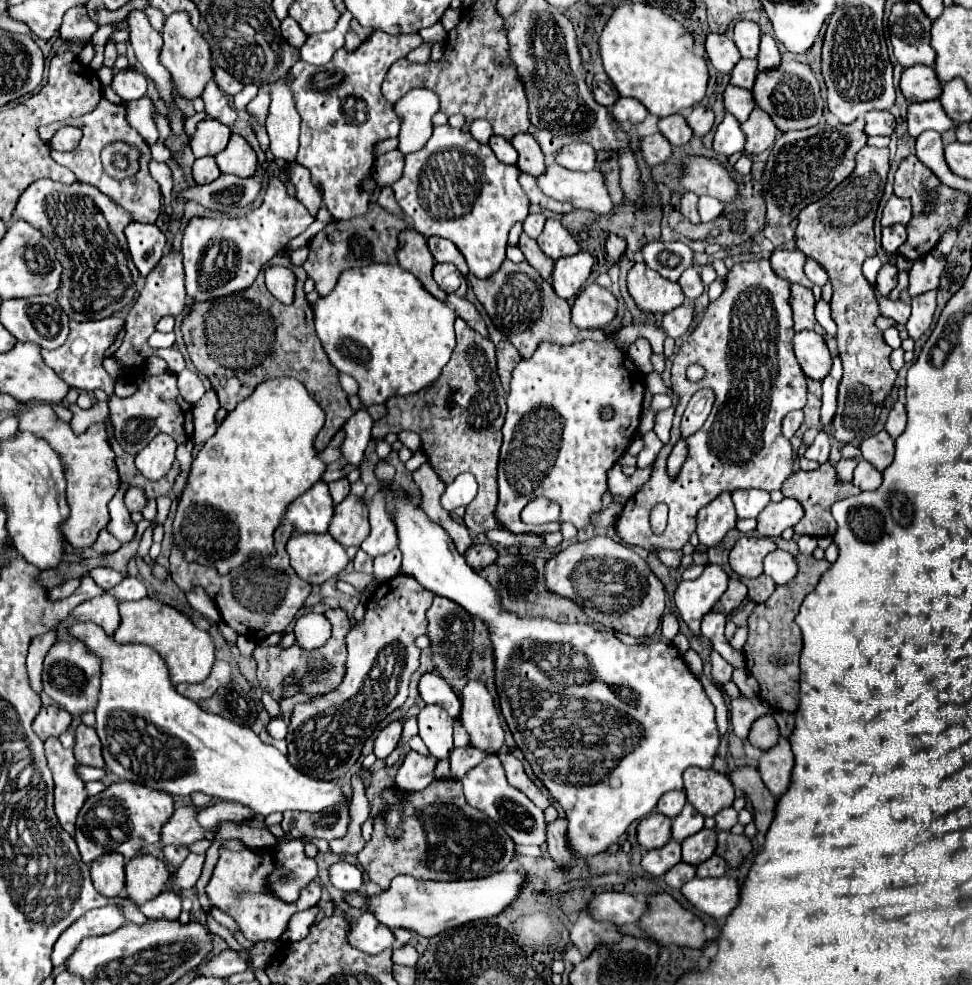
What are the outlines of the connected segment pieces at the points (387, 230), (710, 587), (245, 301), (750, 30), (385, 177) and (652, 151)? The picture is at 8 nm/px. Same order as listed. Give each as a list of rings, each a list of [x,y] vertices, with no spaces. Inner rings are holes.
[[[372,201],[366,215],[354,217],[348,221],[332,221],[330,225],[326,225],[324,231],[314,235],[312,241],[308,243],[310,255],[302,267],[306,269],[308,277],[312,277],[316,281],[316,291],[324,297],[334,289],[334,285],[344,269],[364,267],[364,265],[372,265],[372,263],[398,263],[396,261],[398,235],[406,227],[408,227],[406,221],[398,219],[396,215],[390,215],[376,201]]]
[[[706,565],[704,573],[698,579],[682,581],[678,585],[676,595],[674,595],[676,597],[676,607],[678,607],[680,615],[682,615],[682,619],[688,623],[692,633],[700,633],[700,621],[702,621],[704,613],[708,613],[714,607],[714,603],[722,597],[726,587],[728,587],[728,575],[726,575],[724,569],[720,569],[720,565]]]
[[[294,267],[294,271],[298,271],[298,283],[296,283],[296,299],[294,299],[294,305],[284,305],[280,303],[264,285],[264,271],[258,275],[258,279],[252,283],[252,287],[244,289],[244,291],[238,291],[234,295],[228,295],[228,297],[216,297],[216,299],[210,299],[210,301],[200,301],[200,303],[194,303],[190,307],[190,313],[184,315],[184,321],[182,321],[182,337],[184,337],[184,343],[186,343],[186,351],[194,363],[194,367],[198,371],[202,371],[210,383],[214,385],[214,391],[218,393],[220,397],[220,405],[226,409],[226,411],[234,411],[236,405],[240,401],[244,401],[254,389],[256,385],[260,385],[262,381],[266,381],[268,377],[296,377],[300,383],[304,383],[304,387],[308,389],[308,393],[318,401],[318,405],[326,411],[326,423],[324,427],[320,429],[318,437],[316,437],[316,449],[318,451],[324,451],[326,445],[330,443],[330,439],[342,429],[342,425],[354,415],[354,409],[350,407],[348,403],[348,395],[342,391],[340,387],[340,379],[338,379],[338,371],[336,367],[330,365],[326,353],[322,351],[322,345],[316,337],[316,331],[314,331],[314,313],[312,313],[312,307],[306,299],[306,293],[304,293],[304,281],[306,281],[306,273],[302,267]],[[236,349],[270,349],[268,357],[264,357],[264,365],[258,365],[254,369],[248,369],[248,371],[242,371],[242,369],[232,369],[232,367],[224,367],[224,363],[234,363],[234,351]]]
[[[738,21],[734,27],[734,43],[744,55],[758,55],[760,43],[760,27],[752,21]]]
[[[394,149],[376,159],[372,177],[378,187],[388,187],[400,179],[402,169],[404,169],[404,155],[398,149]]]
[[[654,133],[654,135],[640,139],[640,151],[648,165],[658,165],[658,163],[670,159],[672,145],[660,133]]]

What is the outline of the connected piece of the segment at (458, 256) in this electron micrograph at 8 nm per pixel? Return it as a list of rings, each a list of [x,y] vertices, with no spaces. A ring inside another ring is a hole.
[[[428,237],[428,245],[430,245],[430,251],[432,251],[432,255],[434,255],[434,259],[438,263],[452,263],[452,265],[456,265],[456,269],[462,275],[468,273],[466,259],[464,259],[464,255],[458,251],[458,247],[452,241],[440,239],[440,237]]]

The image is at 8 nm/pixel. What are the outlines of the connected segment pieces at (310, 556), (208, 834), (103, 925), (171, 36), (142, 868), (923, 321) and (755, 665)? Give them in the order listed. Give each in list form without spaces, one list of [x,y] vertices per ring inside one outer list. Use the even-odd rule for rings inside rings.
[[[296,533],[290,537],[286,549],[298,577],[312,585],[322,585],[324,581],[336,577],[350,561],[346,549],[336,543],[330,533]]]
[[[178,807],[174,811],[174,815],[170,817],[170,821],[164,825],[162,829],[162,843],[164,845],[192,845],[196,841],[208,839],[214,841],[218,827],[212,829],[204,829],[198,821],[196,821],[196,813],[198,807]]]
[[[106,905],[100,909],[88,911],[84,917],[80,917],[76,923],[72,923],[56,941],[52,951],[52,965],[60,967],[68,959],[68,955],[76,949],[76,945],[92,935],[106,935],[114,929],[122,927],[126,923],[126,917],[122,913],[120,905]]]
[[[182,11],[172,13],[166,19],[162,35],[164,35],[164,47],[162,47],[162,53],[160,53],[160,61],[172,73],[172,81],[174,81],[178,93],[186,99],[200,97],[206,83],[214,75],[212,73],[212,53],[210,53],[210,47],[208,47],[206,39],[202,37],[202,33],[196,27],[192,27],[190,15],[182,13]]]
[[[136,855],[126,861],[126,893],[138,907],[164,891],[168,869],[154,855]]]
[[[936,289],[912,299],[912,315],[906,323],[906,329],[914,341],[920,339],[928,331],[928,327],[932,323],[934,309],[936,309]]]
[[[798,555],[796,559],[800,567],[798,575],[786,585],[776,585],[776,591],[770,595],[770,599],[758,603],[752,609],[748,617],[748,641],[744,645],[746,665],[760,685],[760,697],[768,701],[768,705],[772,705],[774,709],[782,709],[788,713],[796,711],[800,691],[798,659],[802,651],[802,633],[800,627],[794,623],[794,617],[798,615],[804,597],[816,589],[820,577],[832,567],[832,563],[826,559],[814,559],[808,555]]]

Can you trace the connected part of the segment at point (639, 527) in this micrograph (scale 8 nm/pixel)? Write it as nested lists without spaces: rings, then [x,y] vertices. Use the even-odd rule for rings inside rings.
[[[758,259],[758,261],[746,261],[738,263],[730,269],[726,277],[726,289],[724,293],[712,301],[704,313],[704,319],[698,323],[698,327],[690,333],[686,343],[680,347],[680,351],[674,357],[672,363],[672,389],[680,393],[680,405],[676,409],[674,425],[672,425],[672,439],[666,447],[662,447],[656,463],[654,473],[650,481],[634,493],[632,499],[626,501],[622,513],[616,517],[614,531],[616,535],[628,543],[642,547],[650,553],[662,551],[662,549],[682,549],[682,545],[690,539],[694,533],[694,521],[698,509],[708,505],[712,499],[716,499],[722,491],[736,491],[736,489],[764,489],[774,491],[780,489],[782,483],[792,475],[792,463],[794,463],[794,451],[790,441],[782,435],[780,425],[782,419],[796,409],[802,410],[807,402],[807,377],[804,377],[802,369],[798,367],[798,361],[792,351],[792,309],[790,309],[790,283],[778,277],[770,265],[770,259]],[[780,341],[784,341],[784,367],[780,367]],[[690,363],[698,363],[706,369],[706,377],[700,383],[690,383],[686,379],[686,367]],[[710,387],[716,395],[714,409],[704,423],[700,431],[688,437],[688,459],[684,469],[680,469],[678,477],[668,477],[666,473],[666,459],[672,451],[672,447],[682,439],[680,435],[680,419],[682,413],[692,397],[694,391]],[[656,503],[668,505],[668,527],[662,535],[654,535],[650,529],[650,511]]]

